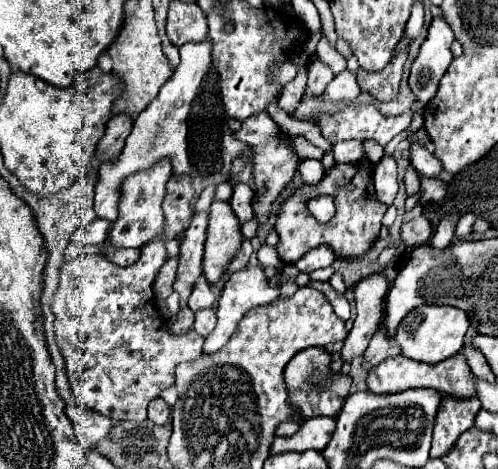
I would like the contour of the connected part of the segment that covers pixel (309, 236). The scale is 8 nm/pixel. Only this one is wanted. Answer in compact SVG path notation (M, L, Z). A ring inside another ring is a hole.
M362 157L356 163L334 163L328 169L326 177L314 187L300 187L296 189L286 201L280 203L280 211L276 215L276 231L280 235L278 253L284 263L296 263L306 251L326 245L330 247L338 259L358 259L370 251L374 241L378 239L382 227L382 215L386 213L388 205L378 201L372 193L372 163L368 157ZM318 195L330 195L336 203L336 213L328 223L318 223L314 217L308 215L304 203Z

